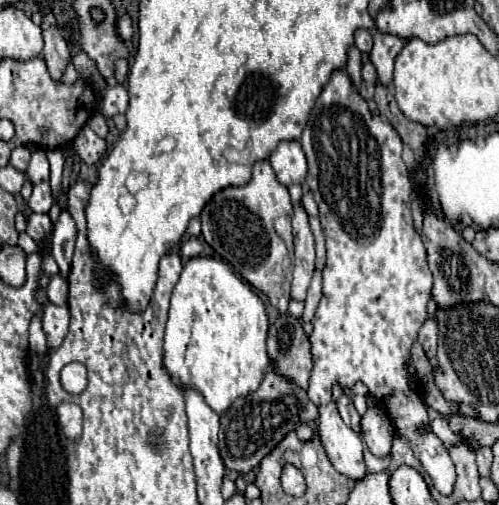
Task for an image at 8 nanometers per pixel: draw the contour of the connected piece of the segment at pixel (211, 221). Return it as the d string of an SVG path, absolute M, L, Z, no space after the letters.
M267 159L253 165L253 177L241 187L225 187L217 191L199 215L201 233L215 253L227 259L255 289L265 293L273 307L283 315L289 307L289 291L285 289L285 271L293 259L291 235L293 205L289 189L275 177Z

